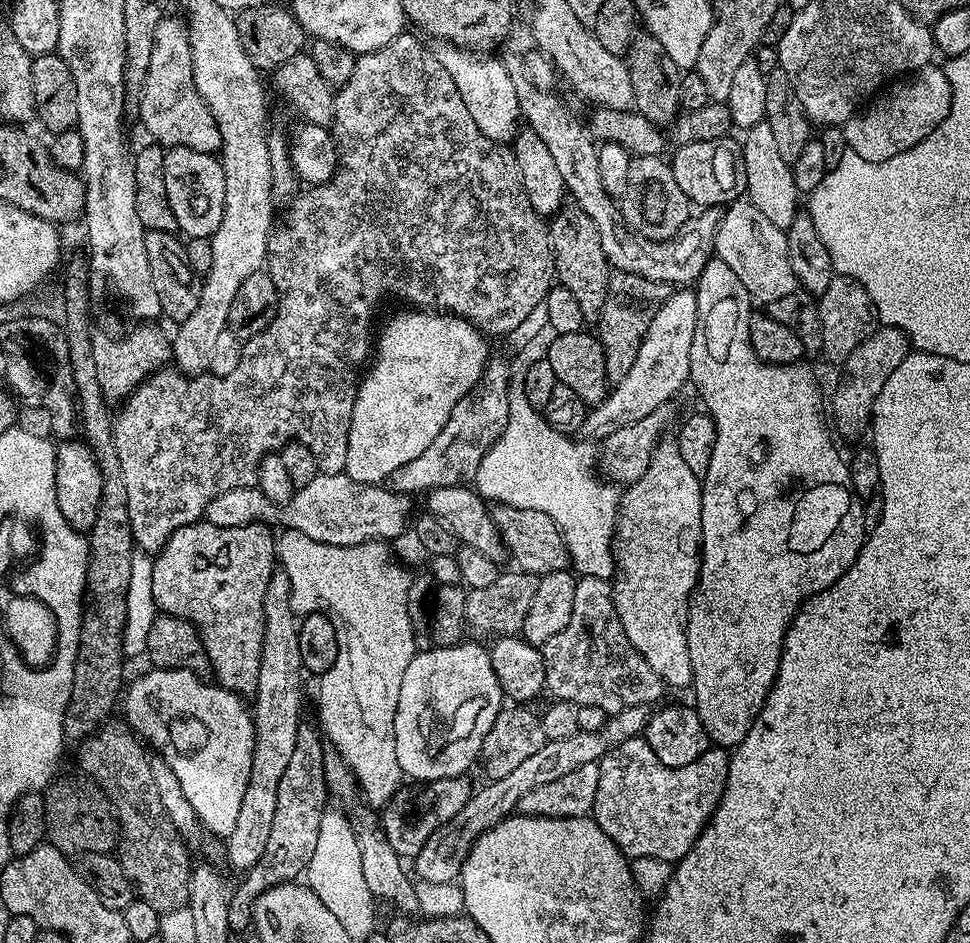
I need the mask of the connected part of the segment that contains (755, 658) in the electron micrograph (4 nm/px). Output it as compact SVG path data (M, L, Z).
M713 258L708 260L706 266L700 271L694 291L697 298L699 327L694 330L694 338L690 347L690 384L700 391L705 404L703 407L711 416L712 421L716 423L716 441L714 454L710 458L710 470L706 470L700 485L702 494L700 566L696 587L692 589L686 613L684 633L688 647L688 661L692 671L690 693L692 692L693 698L696 699L694 707L698 718L713 745L731 750L740 745L742 738L746 738L754 718L762 710L764 700L776 681L780 655L784 649L784 635L788 632L792 619L796 617L796 611L805 600L817 596L838 578L842 578L842 574L852 565L854 558L858 558L862 543L862 535L860 536L863 521L862 500L852 491L852 479L845 465L836 464L836 444L828 437L828 432L824 429L825 413L824 416L820 413L820 388L816 385L815 374L807 368L807 363L765 364L754 354L750 346L750 326L748 325L750 297L746 286L742 286L738 274L734 274L734 270L726 266L726 262Z

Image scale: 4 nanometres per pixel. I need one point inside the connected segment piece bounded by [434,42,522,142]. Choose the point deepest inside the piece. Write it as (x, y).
(486, 86)

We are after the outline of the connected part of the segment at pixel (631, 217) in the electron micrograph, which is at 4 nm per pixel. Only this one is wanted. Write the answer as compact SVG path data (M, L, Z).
M632 156L626 173L626 190L618 197L620 219L647 240L668 240L677 236L690 219L690 202L674 182L671 163L660 156Z

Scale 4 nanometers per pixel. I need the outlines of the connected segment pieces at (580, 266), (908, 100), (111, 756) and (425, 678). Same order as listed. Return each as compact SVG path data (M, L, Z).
M568 202L551 217L548 237L556 267L555 279L559 287L570 290L570 294L578 298L578 306L582 306L582 314L586 318L599 317L608 293L610 265L602 250L602 241L598 238L598 230L594 227L594 222L590 222L586 210L579 208L575 202Z
M943 67L922 68L911 78L885 87L871 103L861 107L844 123L842 129L847 151L858 154L858 158L866 162L886 162L894 158L894 154L918 146L922 138L931 134L948 117L951 105L952 91Z
M112 718L101 724L93 736L83 741L79 747L81 750L78 752L78 759L93 776L96 776L95 785L108 796L108 802L112 804L112 811L115 813L120 830L118 859L124 867L125 875L134 885L139 899L150 902L150 906L154 906L154 910L160 913L185 907L188 903L188 883L194 860L188 857L188 848L184 845L187 844L185 837L176 831L176 827L172 825L167 812L164 811L164 803L160 801L160 795L154 786L154 778L150 774L148 756L143 748L145 745L123 719L116 719Z
M459 642L444 647L432 646L417 651L402 675L398 704L394 714L394 754L405 777L412 782L427 782L465 775L468 767L480 758L482 742L498 718L505 694L498 686L492 669L492 658L487 647Z

